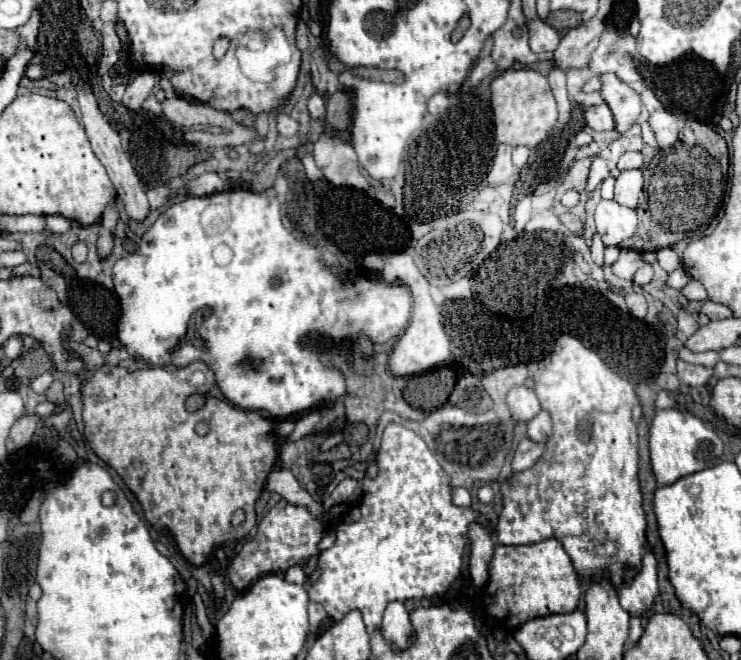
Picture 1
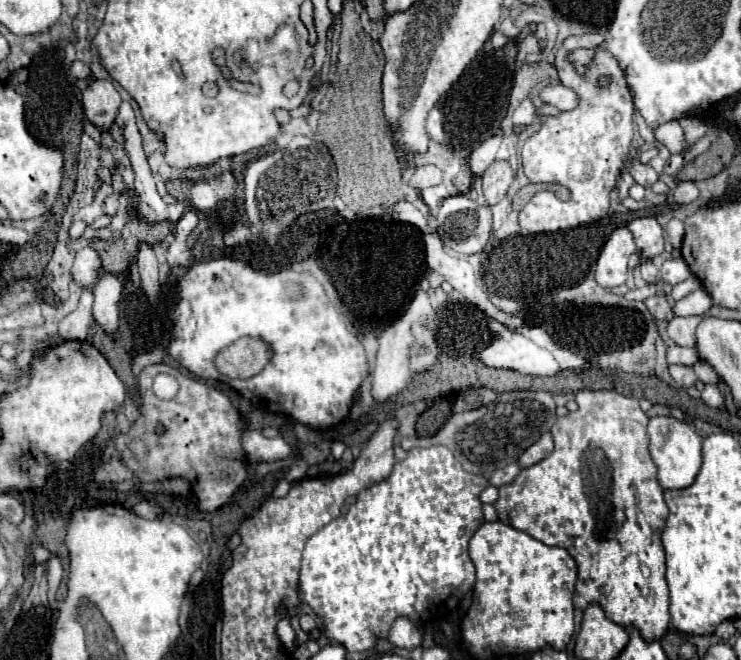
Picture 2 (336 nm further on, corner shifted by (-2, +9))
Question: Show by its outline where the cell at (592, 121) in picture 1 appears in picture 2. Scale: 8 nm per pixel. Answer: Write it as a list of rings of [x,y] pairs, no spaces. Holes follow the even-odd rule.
[[[556,83],[556,85],[546,85],[540,89],[540,99],[542,103],[548,103],[548,105],[554,105],[558,107],[560,111],[570,111],[576,107],[578,103],[578,97],[572,89]]]

